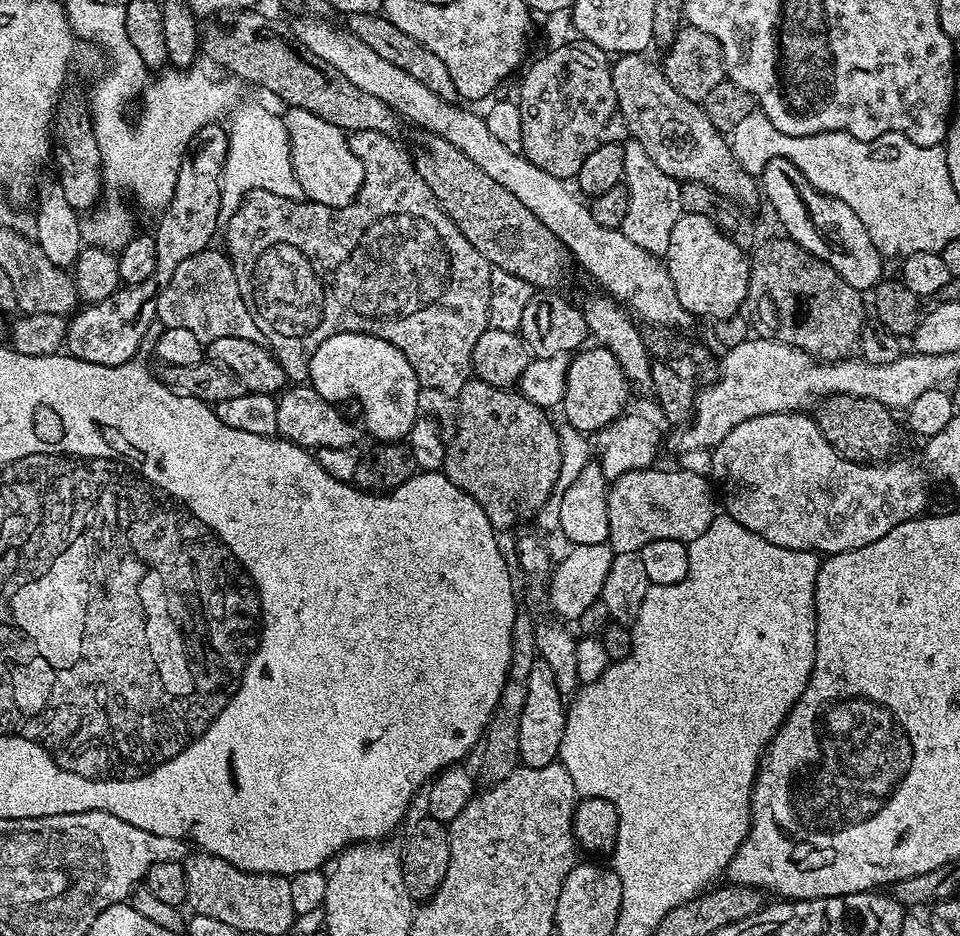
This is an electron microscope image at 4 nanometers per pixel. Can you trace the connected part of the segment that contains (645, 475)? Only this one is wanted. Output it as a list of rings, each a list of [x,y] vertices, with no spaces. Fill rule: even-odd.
[[[653,466],[627,471],[609,485],[609,536],[606,542],[615,554],[639,553],[639,550],[652,540],[670,539],[692,543],[695,538],[700,538],[709,529],[710,522],[715,520],[718,506],[717,503],[716,506],[714,504],[714,490],[707,477],[679,468],[659,468]]]

